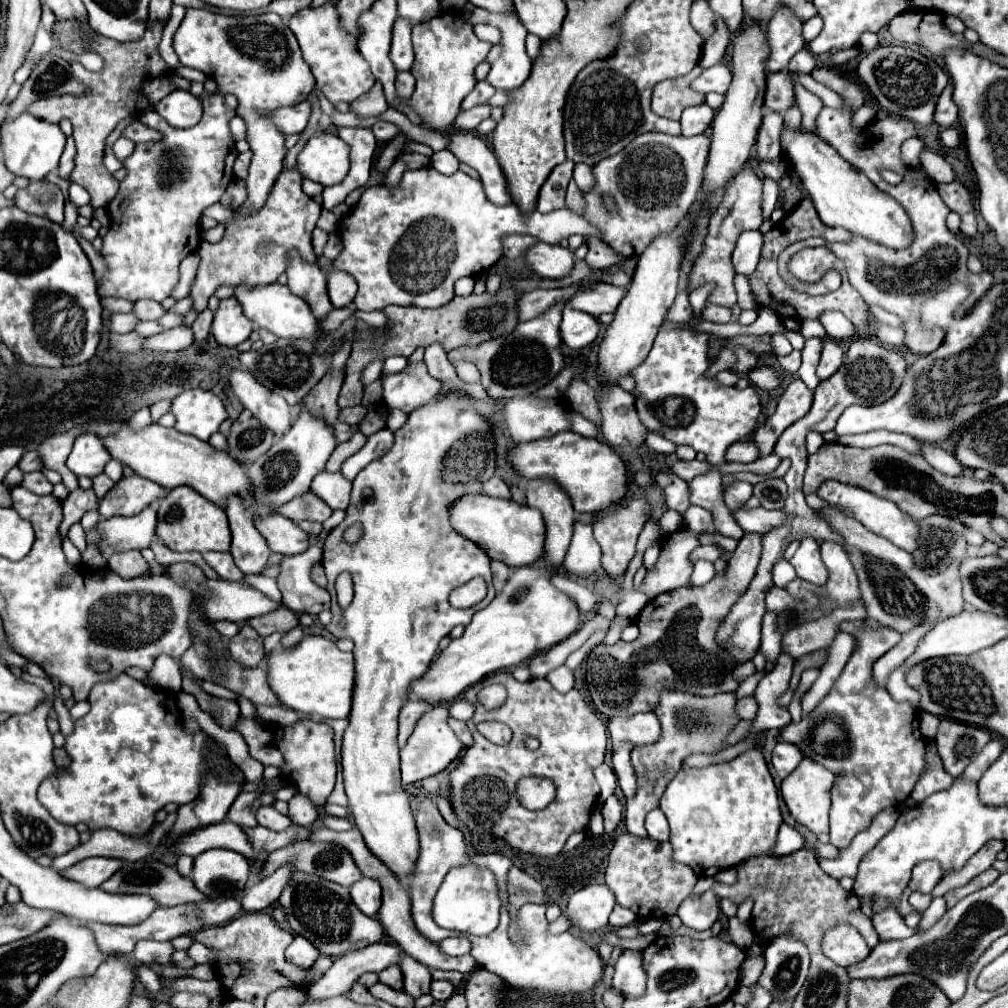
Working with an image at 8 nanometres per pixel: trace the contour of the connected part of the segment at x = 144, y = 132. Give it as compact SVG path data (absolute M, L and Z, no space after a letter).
M138 119L122 133L124 137L128 137L128 139L132 139L134 143L144 143L144 141L156 141L158 137L160 137L160 133L158 131L152 131L150 127L146 127L144 123L140 123Z

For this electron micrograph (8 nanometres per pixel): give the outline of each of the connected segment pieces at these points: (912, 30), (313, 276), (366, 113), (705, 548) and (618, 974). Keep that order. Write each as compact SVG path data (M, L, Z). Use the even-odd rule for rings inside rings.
M904 11L888 23L888 31L900 43L918 45L918 25L922 21L922 11Z
M288 251L288 287L294 295L300 295L312 307L312 313L318 319L324 319L332 309L328 291L326 291L326 275L318 265L306 263L298 251Z
M376 81L368 93L360 95L360 99L350 103L350 111L358 117L378 117L386 109L388 109L388 103L384 99L384 91L382 91L380 81Z
M702 545L702 547L698 547L698 549L692 553L692 561L706 559L706 561L714 563L714 561L720 559L720 553L722 553L722 551L720 551L718 547L714 547L714 545Z
M622 951L614 965L614 989L632 999L646 991L646 969L642 951Z

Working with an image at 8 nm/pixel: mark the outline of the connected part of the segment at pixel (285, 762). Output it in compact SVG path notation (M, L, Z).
M240 717L236 729L244 735L250 747L250 755L254 759L258 759L262 765L278 765L282 769L281 776L298 785L300 793L306 795L316 807L322 807L326 803L336 783L336 755L332 743L332 729L328 725L302 719L294 727L262 729L254 721Z

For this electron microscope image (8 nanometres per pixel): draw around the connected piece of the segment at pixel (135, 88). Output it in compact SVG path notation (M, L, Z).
M162 23L148 25L146 35L142 41L136 43L118 43L114 39L106 39L98 35L92 41L90 51L96 51L104 57L106 67L100 73L86 71L80 63L72 63L74 77L88 87L88 93L74 97L74 95L64 95L64 97L48 97L38 101L38 117L48 119L50 123L58 123L60 119L68 117L74 125L74 141L78 153L74 159L74 171L70 175L72 183L82 185L92 201L90 205L96 207L106 207L116 191L118 191L118 181L112 179L112 175L106 171L102 165L102 155L104 155L104 141L106 137L114 131L118 121L126 117L134 117L140 111L154 109L156 103L166 97L174 85L170 85L170 71L166 69L166 63L158 55L158 41L161 39Z

